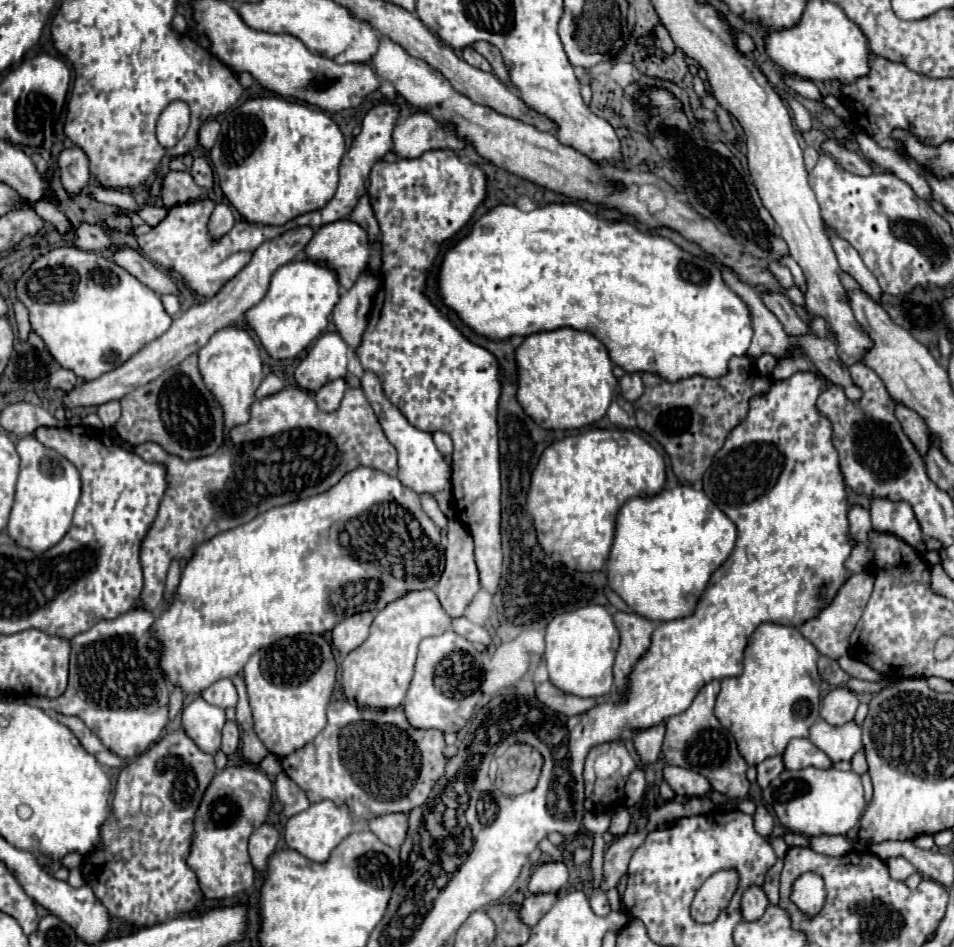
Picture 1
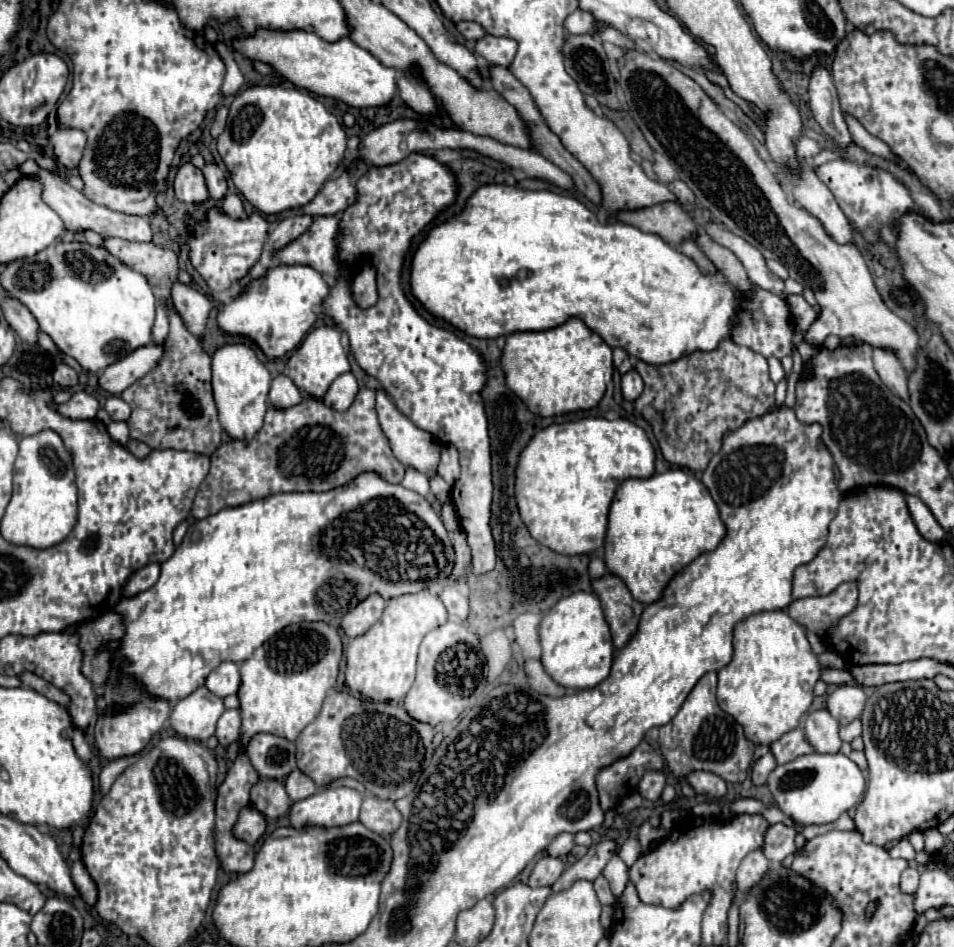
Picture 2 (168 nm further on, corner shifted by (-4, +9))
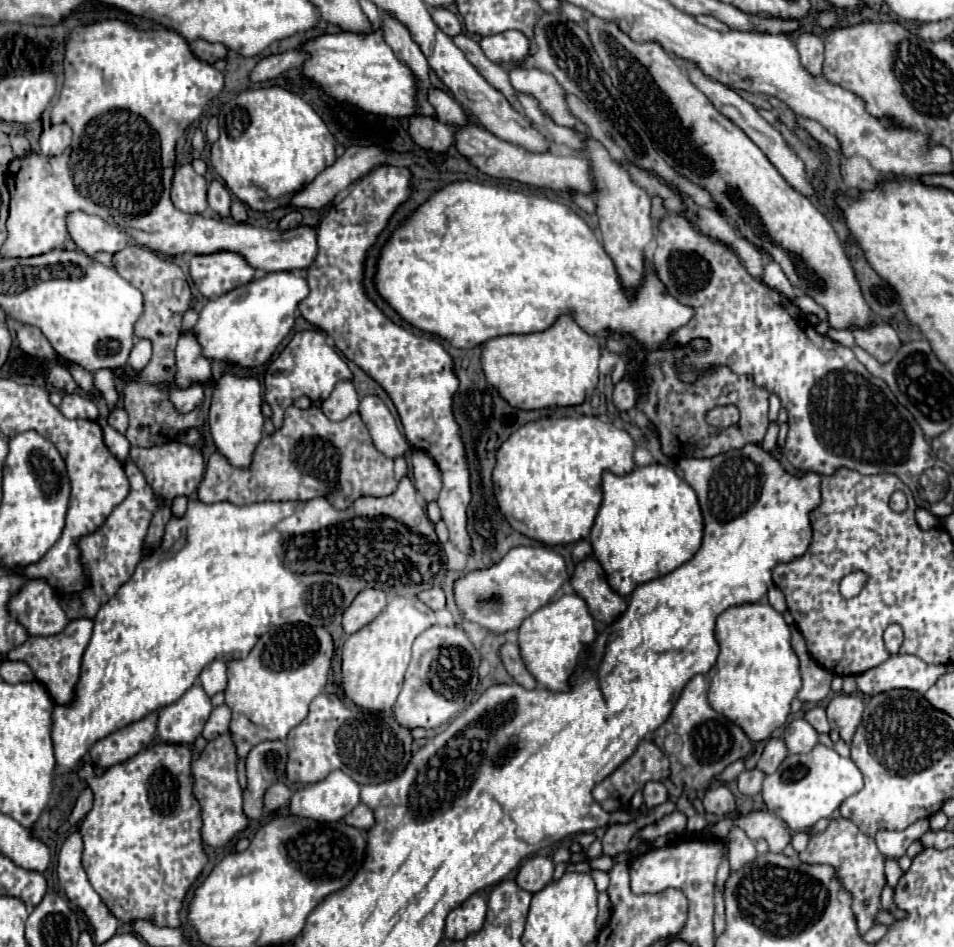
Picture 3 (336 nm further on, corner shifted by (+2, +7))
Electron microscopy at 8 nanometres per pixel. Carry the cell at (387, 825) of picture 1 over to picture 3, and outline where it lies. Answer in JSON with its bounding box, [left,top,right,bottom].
[344,803,374,831]

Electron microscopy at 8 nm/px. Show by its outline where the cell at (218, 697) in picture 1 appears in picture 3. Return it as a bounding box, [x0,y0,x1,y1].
[200,659,226,697]

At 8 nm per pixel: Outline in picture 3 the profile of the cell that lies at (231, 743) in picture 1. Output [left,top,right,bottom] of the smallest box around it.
[202,705,232,739]

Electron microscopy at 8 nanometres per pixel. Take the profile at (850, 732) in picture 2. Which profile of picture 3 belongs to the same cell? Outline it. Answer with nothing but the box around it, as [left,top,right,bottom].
[804,707,830,733]

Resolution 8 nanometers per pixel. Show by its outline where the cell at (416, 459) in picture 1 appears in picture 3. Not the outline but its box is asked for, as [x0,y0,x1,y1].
[358,395,410,459]

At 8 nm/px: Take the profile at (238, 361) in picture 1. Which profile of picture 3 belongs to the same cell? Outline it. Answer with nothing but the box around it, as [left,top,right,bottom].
[208,375,264,469]

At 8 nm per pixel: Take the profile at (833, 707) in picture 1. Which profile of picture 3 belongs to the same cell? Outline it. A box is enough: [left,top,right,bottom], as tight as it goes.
[826,695,862,743]

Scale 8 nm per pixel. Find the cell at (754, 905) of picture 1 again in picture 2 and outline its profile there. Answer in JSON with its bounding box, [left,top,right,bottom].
[736,851,768,895]

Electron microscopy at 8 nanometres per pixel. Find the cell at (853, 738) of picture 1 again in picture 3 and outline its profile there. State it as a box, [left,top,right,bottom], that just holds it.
[782,719,818,753]

